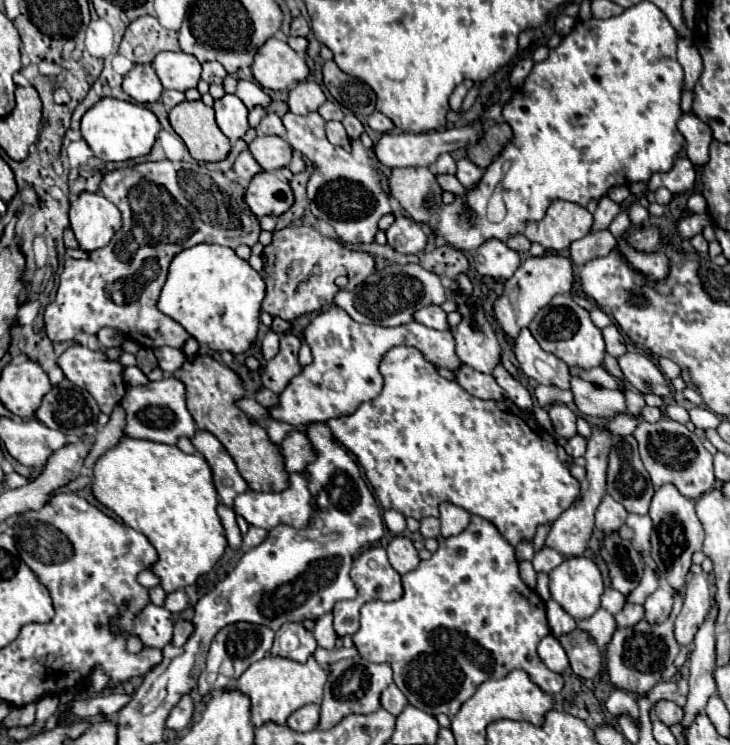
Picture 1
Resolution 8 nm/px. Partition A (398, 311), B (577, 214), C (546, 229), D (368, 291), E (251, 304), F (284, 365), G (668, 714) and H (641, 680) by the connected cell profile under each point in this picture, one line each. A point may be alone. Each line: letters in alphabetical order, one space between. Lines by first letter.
A D
B C
E
F
G
H

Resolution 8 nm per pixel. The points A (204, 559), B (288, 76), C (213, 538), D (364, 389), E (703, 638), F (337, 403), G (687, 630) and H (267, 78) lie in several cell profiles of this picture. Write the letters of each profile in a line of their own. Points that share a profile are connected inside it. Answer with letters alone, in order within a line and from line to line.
A C
B H
D F
E
G

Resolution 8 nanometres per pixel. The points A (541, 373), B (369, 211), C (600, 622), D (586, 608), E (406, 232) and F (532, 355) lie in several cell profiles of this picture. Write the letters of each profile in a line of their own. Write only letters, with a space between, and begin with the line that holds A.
A F
B
C
D
E

